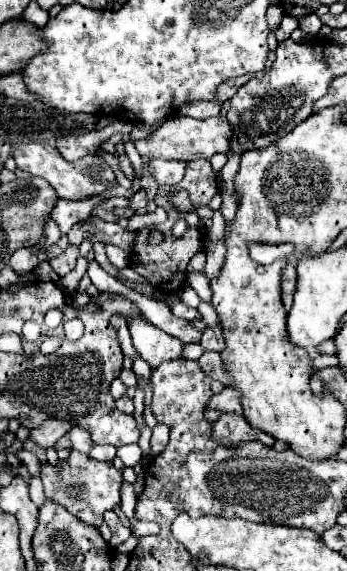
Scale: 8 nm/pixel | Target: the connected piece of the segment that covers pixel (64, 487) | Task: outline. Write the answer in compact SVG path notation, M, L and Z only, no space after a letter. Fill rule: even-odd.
M71 452L69 460L61 462L59 466L47 464L45 468L41 468L41 480L45 486L45 496L49 500L57 500L57 504L63 504L65 508L69 508L69 512L77 514L77 518L93 524L95 528L101 526L105 510L113 510L121 504L121 470L117 470L111 462L97 462L81 452Z

